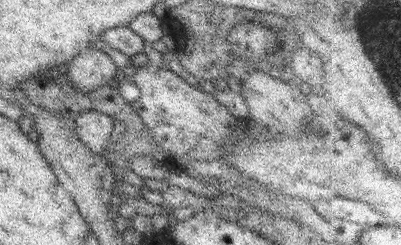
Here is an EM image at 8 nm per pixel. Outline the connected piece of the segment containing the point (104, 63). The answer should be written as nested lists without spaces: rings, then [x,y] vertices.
[[[92,46],[74,56],[66,66],[69,82],[81,94],[88,94],[93,88],[109,84],[117,72],[117,67],[111,58]]]

